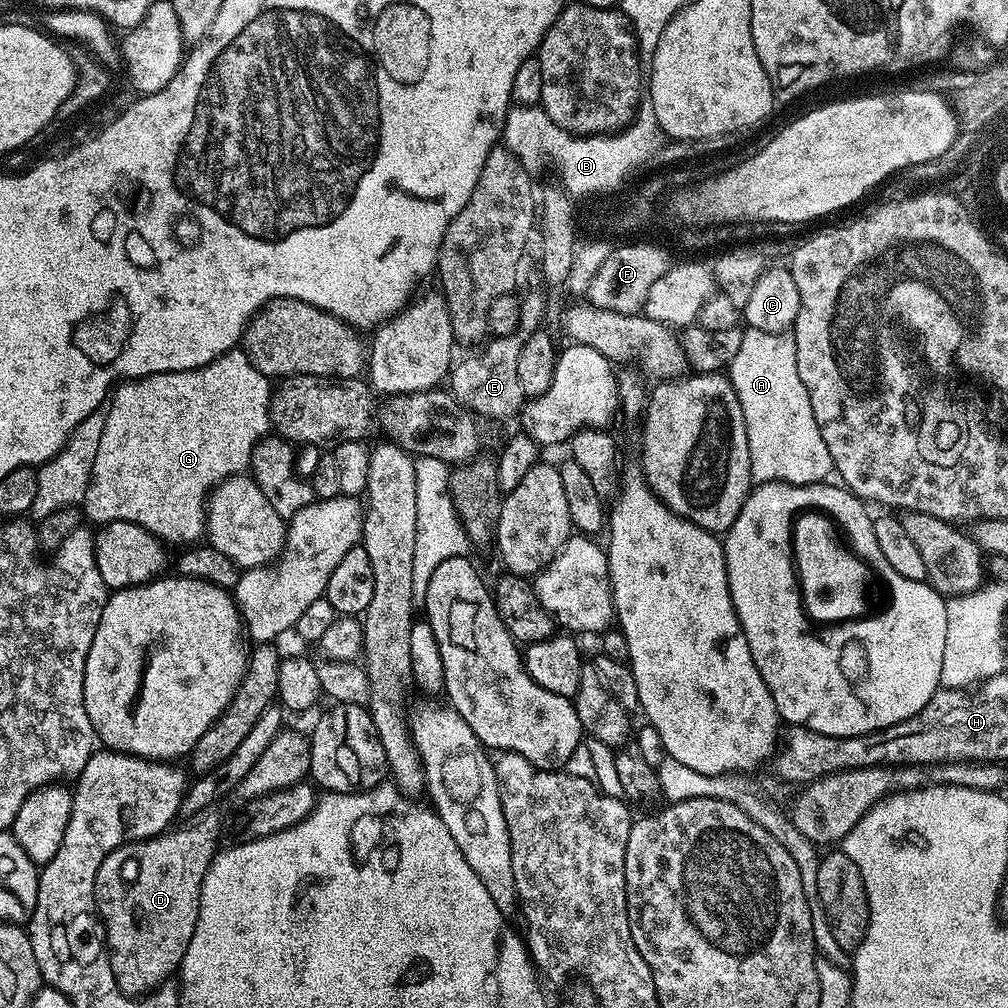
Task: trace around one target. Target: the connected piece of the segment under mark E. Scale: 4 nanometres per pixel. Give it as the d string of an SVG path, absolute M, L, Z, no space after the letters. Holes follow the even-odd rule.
M524 296L520 302L520 329L509 336L489 339L477 356L455 365L450 372L450 391L459 404L477 417L489 416L504 420L521 411L526 403L522 382L518 382L518 354L531 332L541 331L544 320L544 300L540 296ZM485 347L485 348L484 348ZM484 348L484 349L483 349ZM460 364L460 365L459 365Z

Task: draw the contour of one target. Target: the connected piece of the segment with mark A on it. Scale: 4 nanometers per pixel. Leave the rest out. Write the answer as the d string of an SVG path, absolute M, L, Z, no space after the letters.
M745 327L742 347L734 354L734 362L728 364L726 375L742 406L750 446L750 474L756 484L818 484L833 475L830 450L826 450L822 430L814 418L810 394L798 378L795 335Z

